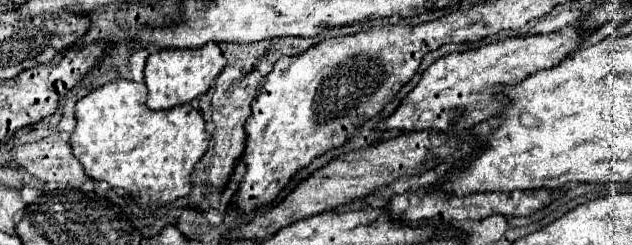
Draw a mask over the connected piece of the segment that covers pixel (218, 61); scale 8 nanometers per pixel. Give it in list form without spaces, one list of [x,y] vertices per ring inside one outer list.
[[[210,41],[204,47],[198,49],[158,49],[152,51],[150,57],[146,59],[146,69],[144,69],[144,83],[148,87],[148,99],[146,105],[150,109],[170,109],[176,105],[190,103],[192,99],[204,95],[218,73],[226,67],[226,57],[222,55],[220,47]]]

